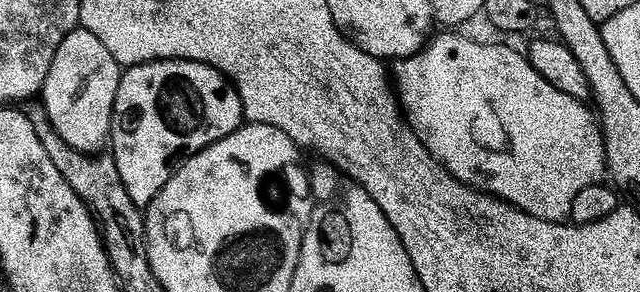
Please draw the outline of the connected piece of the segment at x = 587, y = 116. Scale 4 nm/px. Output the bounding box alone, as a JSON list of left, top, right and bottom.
[391,33,607,222]

